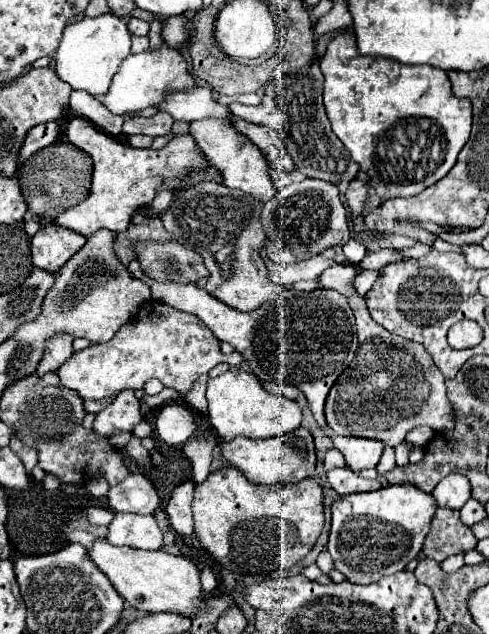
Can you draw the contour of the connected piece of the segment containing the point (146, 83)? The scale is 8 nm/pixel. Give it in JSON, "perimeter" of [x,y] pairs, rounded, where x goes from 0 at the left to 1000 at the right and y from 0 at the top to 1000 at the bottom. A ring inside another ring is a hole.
{"perimeter":[[[331,71],[323,80],[262,87],[241,112],[241,121],[233,121],[225,140],[217,144],[209,162],[233,181],[262,181],[299,169],[319,169],[344,144],[372,144],[389,137],[401,137],[401,128],[397,118],[384,112],[380,93],[368,80]]]}

